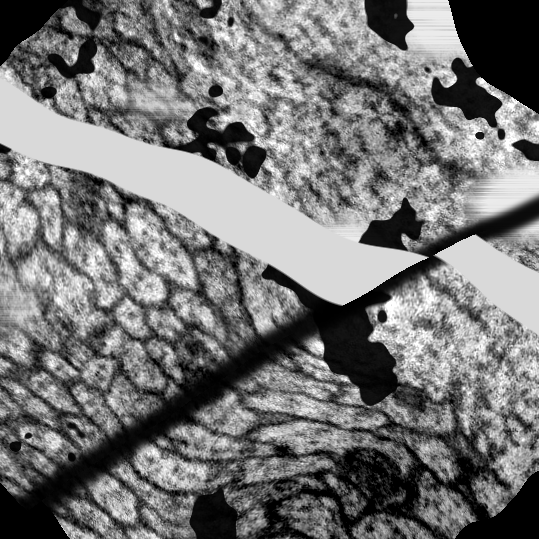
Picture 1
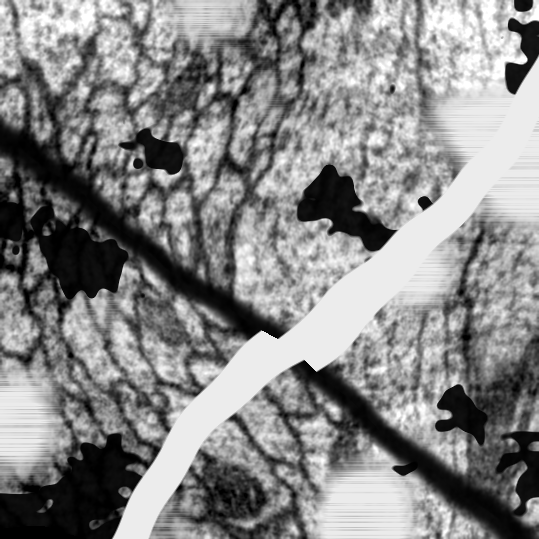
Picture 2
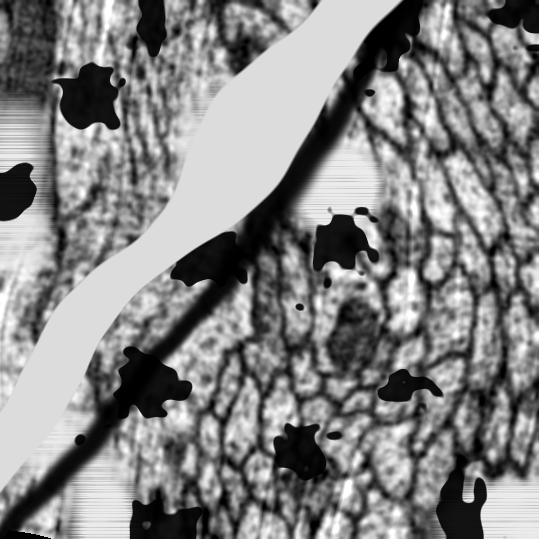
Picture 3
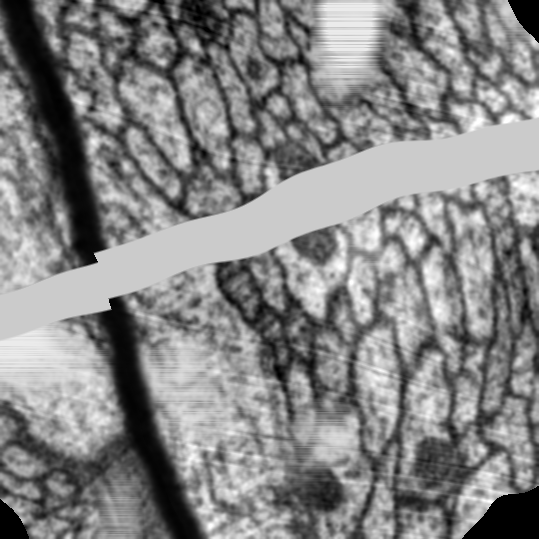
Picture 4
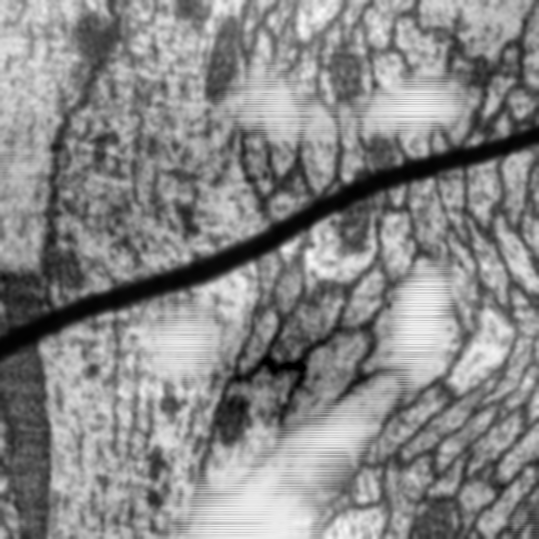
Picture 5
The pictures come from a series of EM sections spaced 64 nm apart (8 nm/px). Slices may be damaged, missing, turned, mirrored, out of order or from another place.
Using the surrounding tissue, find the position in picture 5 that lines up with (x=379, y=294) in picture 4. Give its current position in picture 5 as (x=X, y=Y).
(x=370, y=325)

